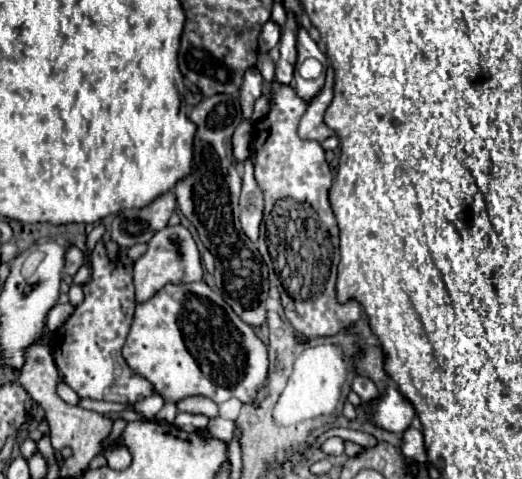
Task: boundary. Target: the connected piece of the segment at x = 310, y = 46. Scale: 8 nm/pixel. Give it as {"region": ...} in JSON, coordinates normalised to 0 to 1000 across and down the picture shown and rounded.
{"region":[[[571,58],[567,79],[571,79],[571,119],[567,136],[575,138],[586,121],[605,121],[605,125],[613,125],[613,129],[625,129],[625,117],[613,109],[609,92],[594,79],[594,71],[586,67],[586,58]]]}

